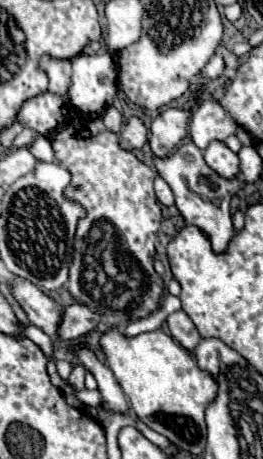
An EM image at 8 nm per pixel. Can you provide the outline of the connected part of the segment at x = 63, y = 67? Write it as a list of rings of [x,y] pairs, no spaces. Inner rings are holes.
[[[43,56],[39,66],[49,78],[49,92],[65,94],[71,82],[71,62],[53,56]]]

